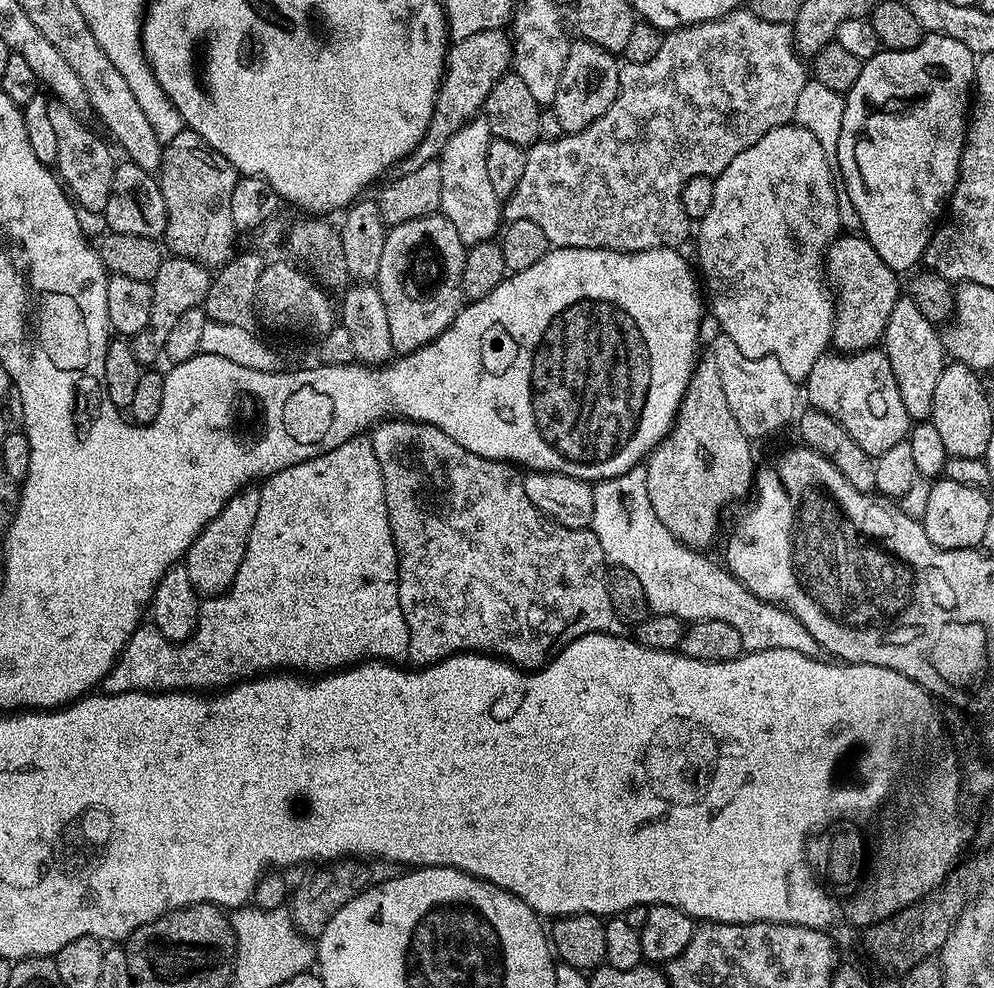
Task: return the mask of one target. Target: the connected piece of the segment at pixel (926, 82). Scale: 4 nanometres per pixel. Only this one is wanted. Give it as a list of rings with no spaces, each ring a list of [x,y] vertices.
[[[927,33],[921,37],[918,46],[912,47],[909,51],[883,49],[870,59],[863,61],[858,81],[854,82],[852,89],[844,96],[842,138],[838,138],[838,154],[834,157],[834,164],[838,169],[843,188],[850,194],[850,202],[854,202],[854,210],[858,210],[862,235],[868,239],[870,246],[874,246],[874,250],[878,250],[878,258],[882,258],[882,262],[886,262],[886,266],[890,266],[890,270],[894,273],[903,274],[908,271],[911,273],[923,261],[926,246],[941,223],[952,199],[952,191],[958,182],[960,173],[964,142],[968,135],[970,97],[973,95],[975,83],[975,61],[975,53],[972,53],[968,46],[963,45],[956,38],[940,33]]]

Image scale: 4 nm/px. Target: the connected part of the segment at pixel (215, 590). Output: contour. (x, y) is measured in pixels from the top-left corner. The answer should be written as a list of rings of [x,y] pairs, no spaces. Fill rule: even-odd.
[[[259,487],[241,488],[230,497],[226,506],[222,506],[218,518],[211,520],[188,547],[182,563],[201,597],[218,596],[234,582],[234,574],[238,574],[238,566],[242,566],[242,558],[248,549],[250,530],[254,530],[254,518],[258,518],[259,501]]]

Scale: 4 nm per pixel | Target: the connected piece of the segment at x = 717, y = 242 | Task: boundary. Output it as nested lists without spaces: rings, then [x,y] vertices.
[[[795,122],[783,124],[770,130],[769,133],[763,134],[758,142],[734,157],[719,176],[715,177],[715,181],[714,203],[699,220],[700,233],[696,232],[694,236],[694,240],[696,238],[696,256],[700,259],[701,269],[699,268],[699,271],[702,273],[703,283],[704,280],[708,283],[706,296],[707,299],[708,296],[712,299],[712,316],[720,323],[719,331],[723,335],[729,336],[734,342],[734,346],[738,346],[738,350],[742,350],[748,356],[757,354],[772,356],[781,364],[782,370],[786,370],[786,375],[791,380],[807,381],[810,370],[814,370],[814,362],[818,362],[818,358],[829,351],[832,343],[832,323],[836,317],[834,292],[826,279],[824,267],[827,250],[841,231],[838,218],[838,198],[836,197],[838,184],[834,179],[834,168],[830,163],[830,157],[822,150],[822,146],[818,146],[818,138],[814,138],[814,134],[810,134],[810,130],[801,128]]]

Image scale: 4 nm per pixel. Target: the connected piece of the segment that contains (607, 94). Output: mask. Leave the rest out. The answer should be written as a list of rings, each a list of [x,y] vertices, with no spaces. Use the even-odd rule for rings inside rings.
[[[578,38],[571,41],[569,54],[560,76],[558,92],[550,107],[558,114],[558,122],[562,122],[565,134],[586,130],[595,119],[600,118],[610,109],[618,94],[619,61],[617,57],[589,40]]]

